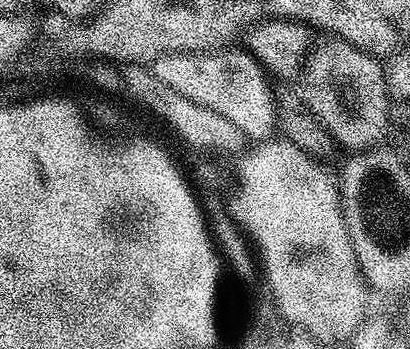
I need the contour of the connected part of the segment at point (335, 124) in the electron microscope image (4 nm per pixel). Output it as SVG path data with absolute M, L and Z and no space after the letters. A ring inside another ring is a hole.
M322 37L322 40L311 46L310 52L302 66L300 82L302 91L300 98L309 107L310 112L316 116L327 132L332 136L333 142L342 147L347 147L350 153L365 153L377 148L378 143L386 135L386 126L392 123L392 107L390 111L391 96L388 94L386 85L386 72L383 64L375 56L369 55L358 47L352 46L348 41L337 37Z

